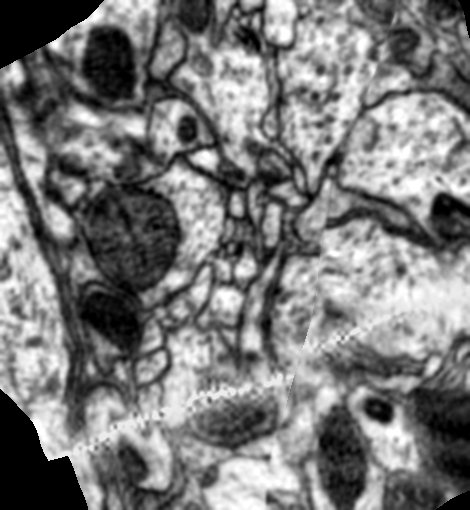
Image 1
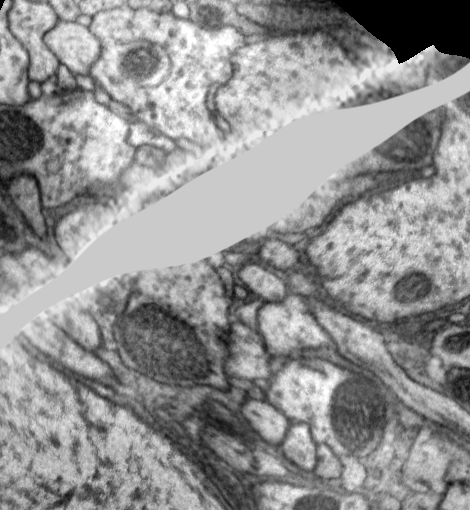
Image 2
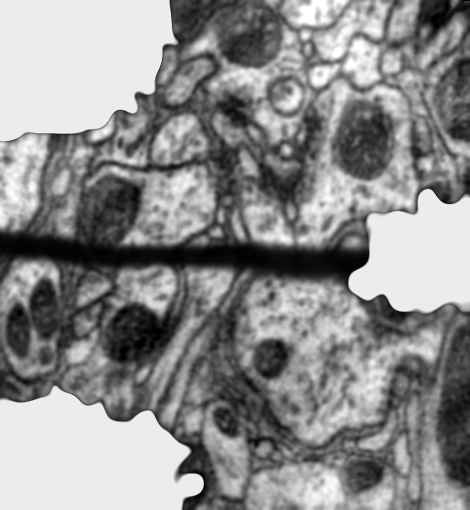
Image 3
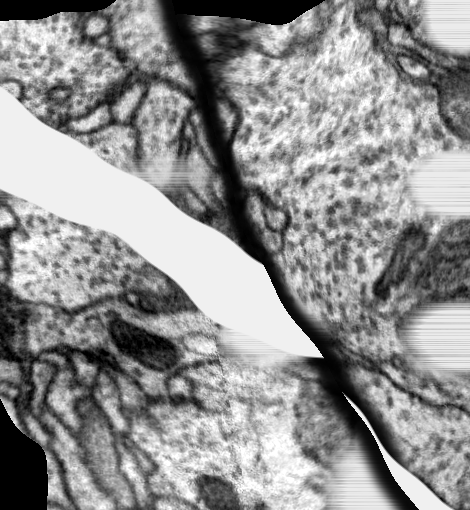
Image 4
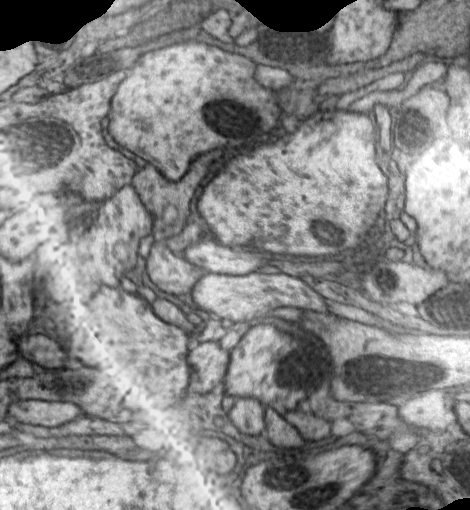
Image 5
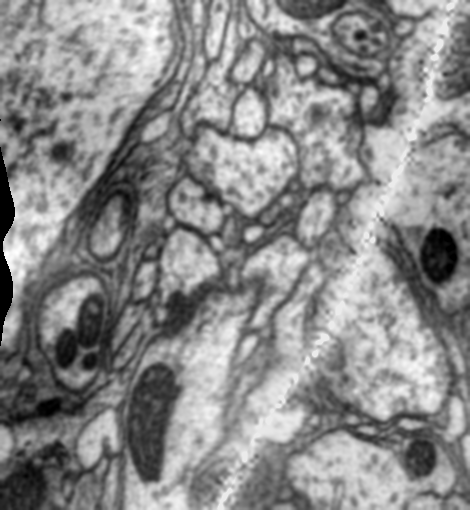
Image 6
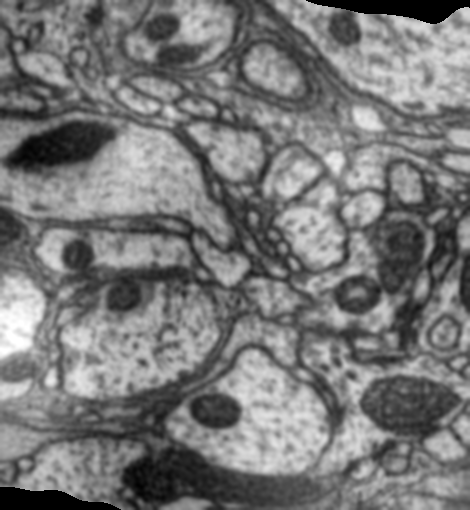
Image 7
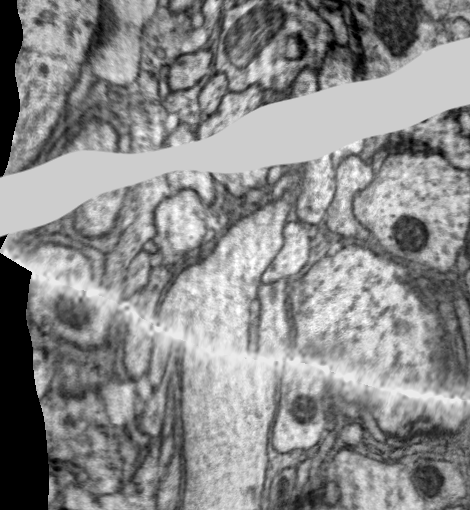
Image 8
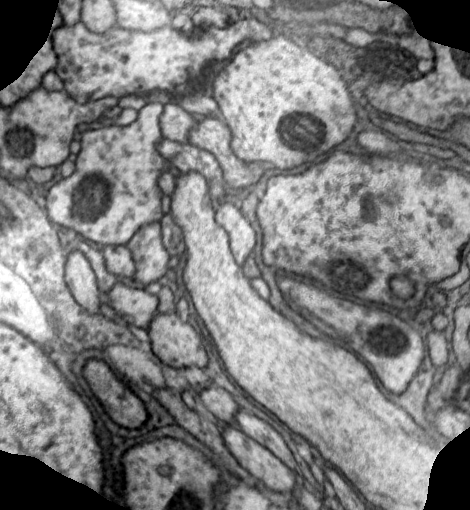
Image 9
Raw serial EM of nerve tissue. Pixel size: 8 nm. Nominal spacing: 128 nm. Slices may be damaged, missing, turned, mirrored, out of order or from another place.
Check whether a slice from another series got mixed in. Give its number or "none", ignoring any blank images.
4

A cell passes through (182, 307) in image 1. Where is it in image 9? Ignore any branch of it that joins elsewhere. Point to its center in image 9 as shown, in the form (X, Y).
(138, 307)

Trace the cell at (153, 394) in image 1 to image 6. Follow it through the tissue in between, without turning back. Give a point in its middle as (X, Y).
(125, 356)

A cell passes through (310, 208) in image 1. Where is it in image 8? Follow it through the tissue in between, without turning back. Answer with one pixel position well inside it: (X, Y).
(352, 176)

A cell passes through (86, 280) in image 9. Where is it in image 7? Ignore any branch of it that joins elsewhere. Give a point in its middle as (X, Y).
(403, 178)

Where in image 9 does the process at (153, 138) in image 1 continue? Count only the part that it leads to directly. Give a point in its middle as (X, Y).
(119, 260)

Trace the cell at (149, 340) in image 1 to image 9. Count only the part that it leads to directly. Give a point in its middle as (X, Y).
(222, 403)

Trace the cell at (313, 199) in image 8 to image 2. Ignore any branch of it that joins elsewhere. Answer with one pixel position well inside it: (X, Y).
(270, 287)

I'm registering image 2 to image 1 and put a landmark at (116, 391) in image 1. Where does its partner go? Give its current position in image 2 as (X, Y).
(293, 487)

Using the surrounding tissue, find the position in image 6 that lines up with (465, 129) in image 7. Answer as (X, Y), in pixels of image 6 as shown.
(187, 16)

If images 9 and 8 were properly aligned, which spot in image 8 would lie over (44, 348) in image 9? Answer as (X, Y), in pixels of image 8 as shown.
(93, 45)

